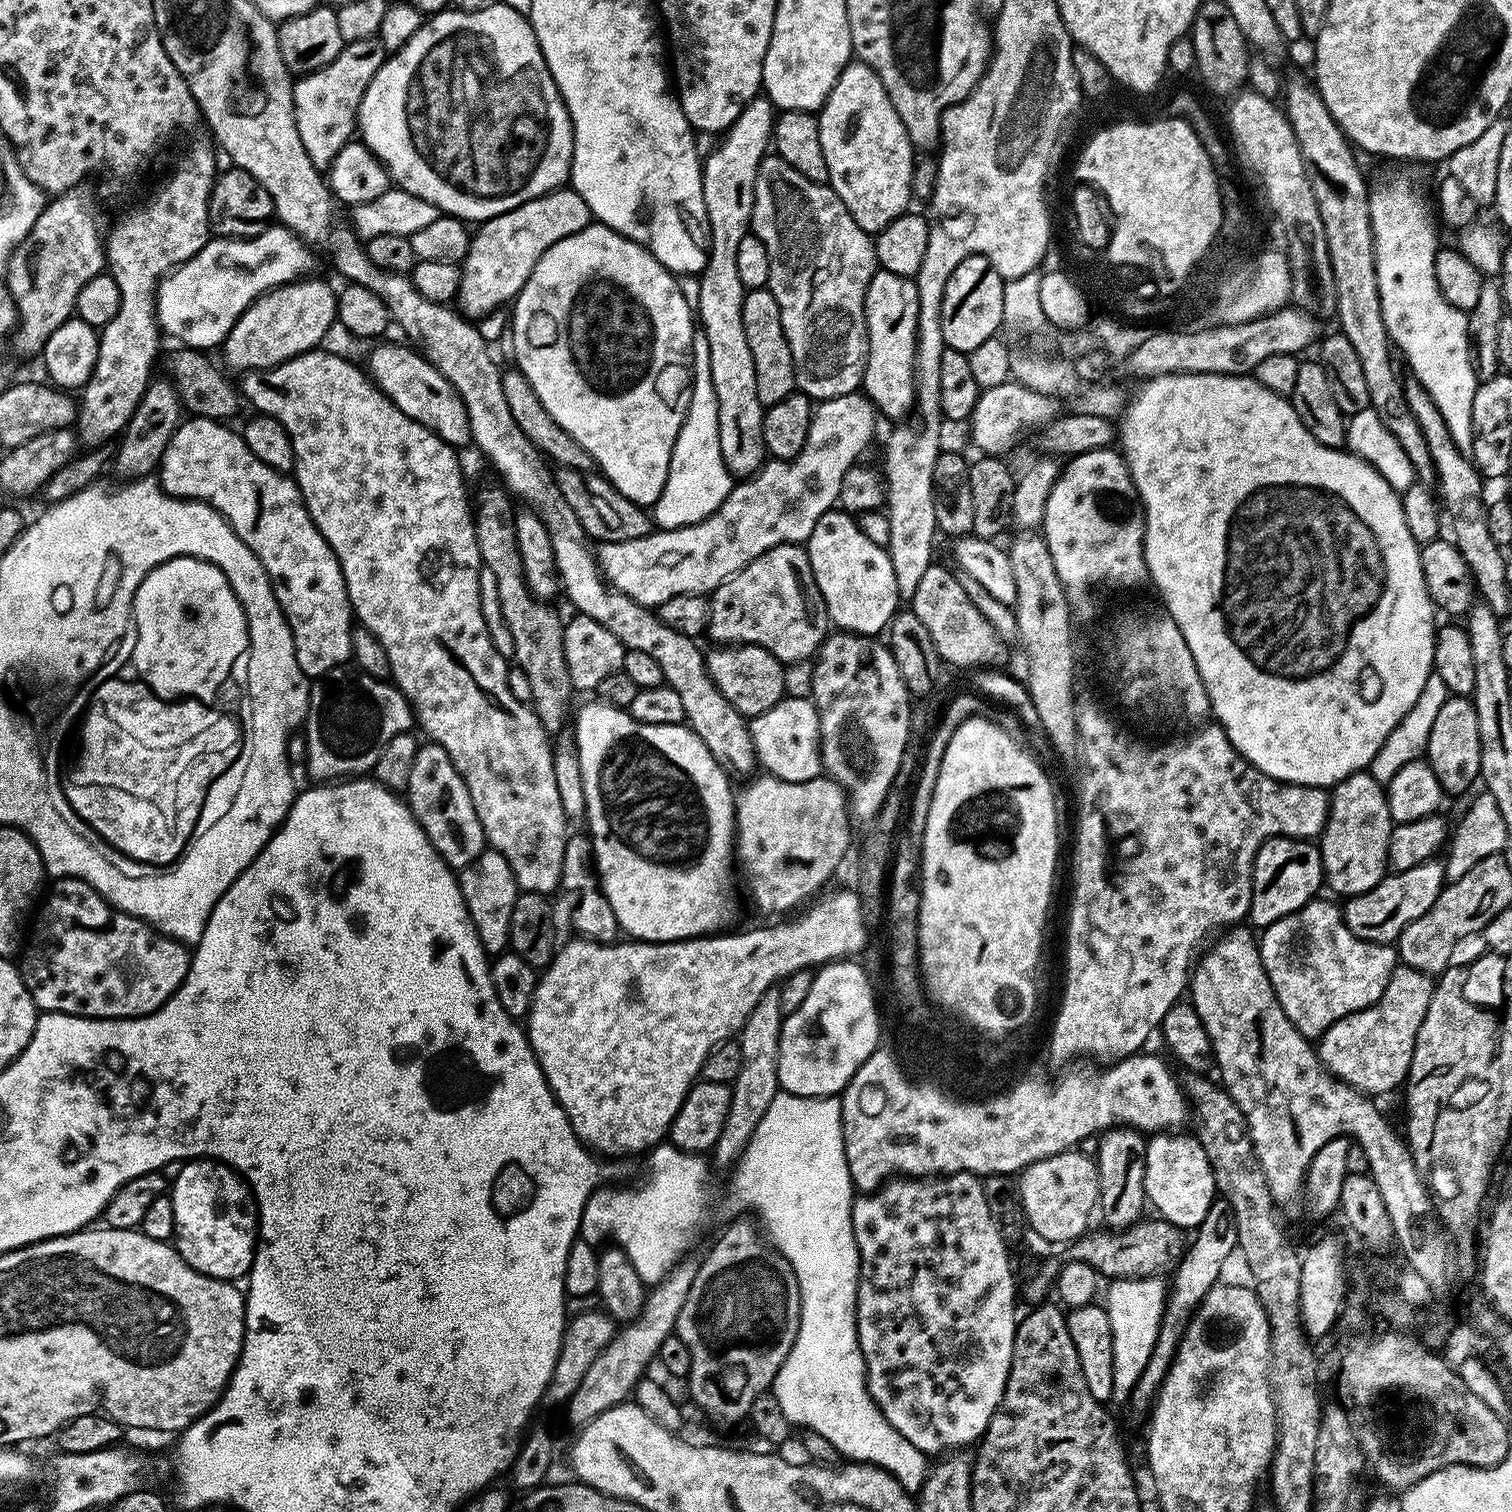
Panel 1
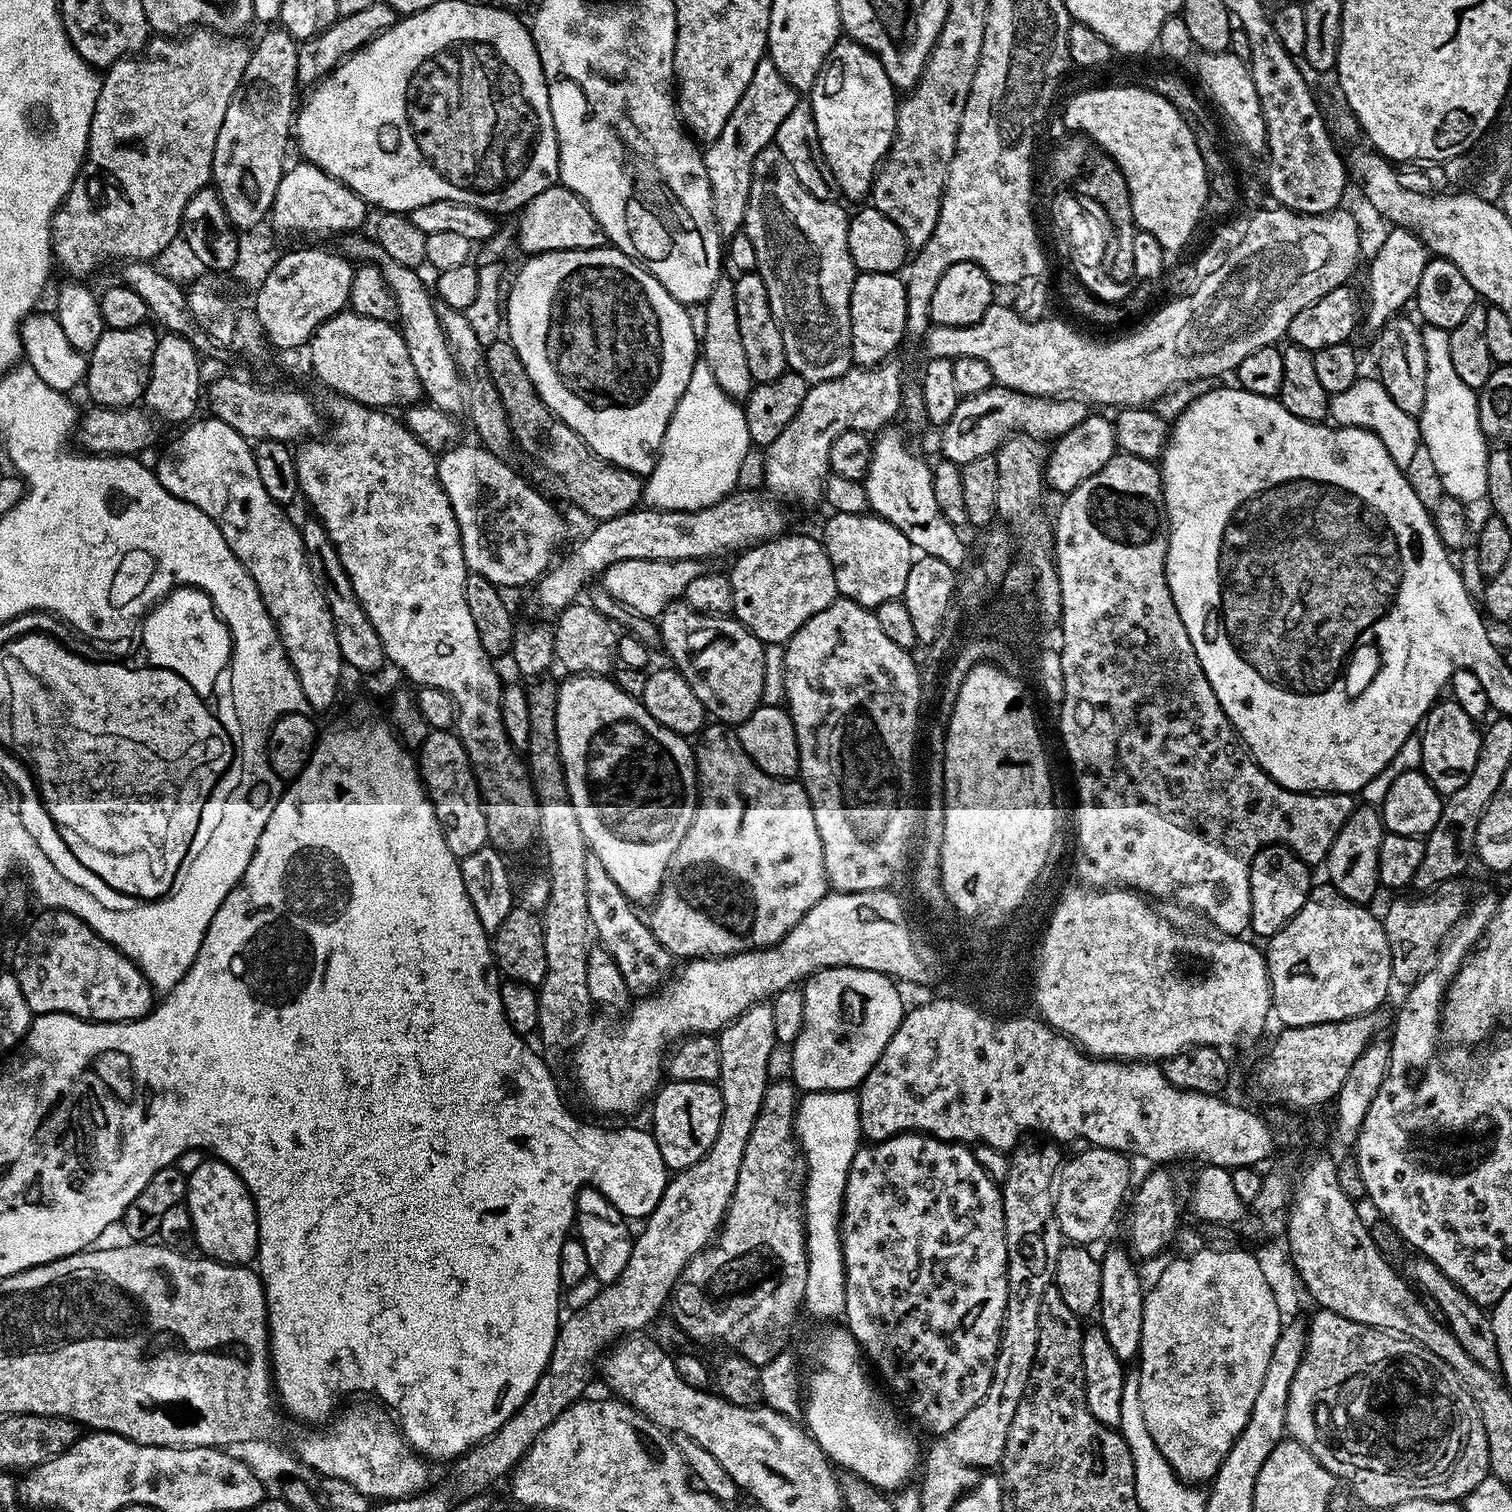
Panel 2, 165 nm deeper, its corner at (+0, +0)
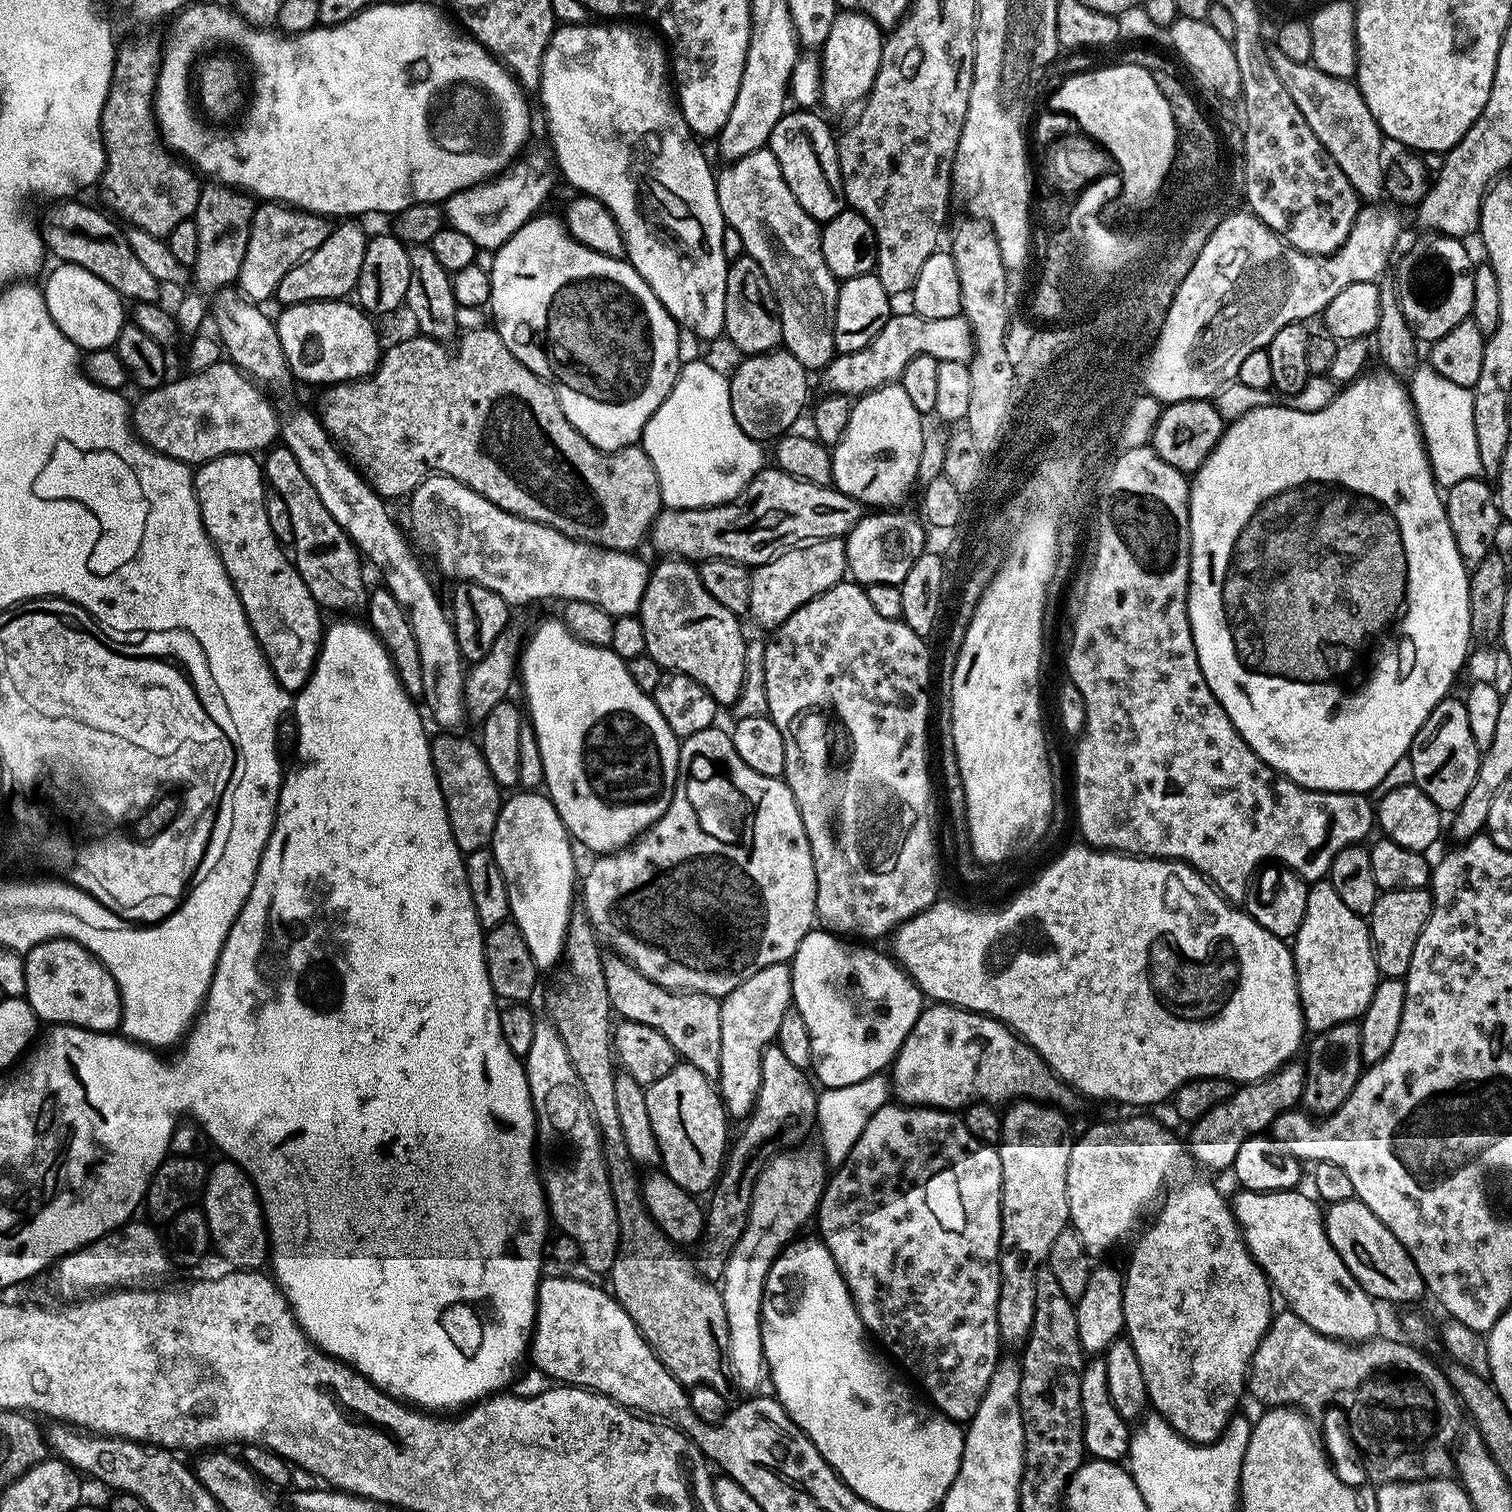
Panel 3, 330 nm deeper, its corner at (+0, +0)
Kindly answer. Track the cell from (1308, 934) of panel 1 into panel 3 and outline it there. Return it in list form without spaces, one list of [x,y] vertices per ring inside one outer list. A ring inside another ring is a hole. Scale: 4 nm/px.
[[[1331,879],[1315,881],[1309,887],[1306,914],[1290,947],[1292,961],[1296,967],[1300,1009],[1304,1015],[1305,1025],[1313,1033],[1326,1030],[1330,1026],[1338,1026],[1347,1020],[1355,1021],[1364,1015],[1366,1006],[1370,1006],[1370,998],[1374,998],[1374,990],[1382,979],[1376,965],[1376,951],[1372,948],[1372,930],[1365,917],[1354,914],[1354,910],[1350,910],[1350,906],[1346,906],[1346,902],[1338,898],[1338,890],[1334,890]]]

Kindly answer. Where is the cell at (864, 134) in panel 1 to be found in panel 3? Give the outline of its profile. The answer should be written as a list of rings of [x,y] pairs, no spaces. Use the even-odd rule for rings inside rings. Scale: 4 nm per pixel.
[[[841,11],[819,53],[820,94],[822,104],[832,112],[840,112],[851,104],[859,105],[874,86],[884,49],[885,33],[869,16],[860,12]]]

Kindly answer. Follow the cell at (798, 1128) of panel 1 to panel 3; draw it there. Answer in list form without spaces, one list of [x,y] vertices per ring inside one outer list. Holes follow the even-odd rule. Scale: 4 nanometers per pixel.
[[[877,1074],[862,1082],[854,1082],[850,1086],[824,1088],[816,1097],[816,1124],[820,1128],[822,1151],[827,1163],[839,1166],[854,1150],[854,1142],[862,1138],[862,1130],[866,1130],[866,1122],[874,1118],[874,1114],[890,1100],[890,1080],[887,1075]]]

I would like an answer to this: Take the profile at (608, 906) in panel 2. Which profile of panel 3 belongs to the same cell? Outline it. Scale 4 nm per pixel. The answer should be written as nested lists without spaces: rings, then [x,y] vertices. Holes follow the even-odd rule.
[[[608,954],[604,957],[606,994],[617,1017],[658,1030],[674,1046],[683,1063],[694,1066],[707,1080],[719,1081],[718,1054],[722,1054],[722,1014],[720,1000],[701,992],[674,992],[643,976],[631,960]]]

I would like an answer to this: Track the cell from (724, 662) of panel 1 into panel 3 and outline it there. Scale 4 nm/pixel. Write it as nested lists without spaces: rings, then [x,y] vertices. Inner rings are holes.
[[[664,558],[657,568],[651,569],[646,594],[642,594],[639,617],[642,631],[646,634],[646,655],[654,658],[660,667],[668,672],[681,672],[683,676],[694,678],[716,700],[717,705],[735,705],[742,690],[742,678],[746,670],[746,635],[740,629],[741,621],[726,606],[721,606],[715,598],[706,594],[695,563],[679,558]]]

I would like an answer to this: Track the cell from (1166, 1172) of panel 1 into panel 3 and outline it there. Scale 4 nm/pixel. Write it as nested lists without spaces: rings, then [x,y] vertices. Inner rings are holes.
[[[1237,1191],[1237,1196],[1231,1197],[1230,1207],[1240,1225],[1244,1244],[1264,1269],[1271,1287],[1292,1303],[1290,1311],[1302,1318],[1306,1326],[1332,1340],[1363,1342],[1373,1339],[1380,1328],[1377,1301],[1368,1295],[1354,1274],[1350,1274],[1346,1262],[1330,1242],[1321,1205],[1311,1195],[1308,1197],[1300,1191]]]

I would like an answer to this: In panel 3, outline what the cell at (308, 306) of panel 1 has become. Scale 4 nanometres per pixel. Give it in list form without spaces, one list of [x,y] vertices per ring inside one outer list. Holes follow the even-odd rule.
[[[348,218],[337,223],[326,242],[322,242],[322,246],[318,246],[318,250],[314,250],[300,264],[295,264],[286,274],[286,278],[278,282],[275,299],[281,300],[279,303],[287,306],[311,300],[338,300],[347,297],[358,282],[362,257],[366,254],[369,239],[369,233],[364,233],[363,226],[355,219]]]

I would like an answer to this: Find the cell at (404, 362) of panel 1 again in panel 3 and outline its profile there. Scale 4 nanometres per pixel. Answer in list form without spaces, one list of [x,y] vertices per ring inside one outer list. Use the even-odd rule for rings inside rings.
[[[347,299],[311,300],[301,304],[289,304],[281,307],[280,317],[275,317],[276,333],[282,342],[282,350],[286,354],[288,371],[293,377],[305,380],[308,384],[324,384],[335,386],[346,384],[350,380],[362,380],[372,375],[380,365],[382,343],[376,333],[373,317],[355,303],[347,304]]]

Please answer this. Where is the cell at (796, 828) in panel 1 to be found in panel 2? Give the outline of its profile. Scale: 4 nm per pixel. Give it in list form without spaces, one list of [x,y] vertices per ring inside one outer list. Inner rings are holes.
[[[709,723],[695,741],[694,755],[698,777],[698,799],[694,822],[690,822],[682,842],[678,842],[678,850],[674,850],[674,858],[666,869],[666,879],[654,897],[654,903],[651,905],[651,907],[653,906],[652,913],[647,913],[646,923],[654,934],[654,938],[658,938],[658,942],[662,942],[665,950],[676,958],[680,958],[680,956],[684,956],[683,958],[715,958],[733,956],[739,952],[753,952],[755,948],[771,948],[800,921],[806,914],[806,910],[810,910],[810,906],[814,906],[830,891],[826,862],[822,858],[822,838],[818,838],[818,826],[814,826],[814,810],[810,806],[810,798],[799,779],[781,778],[763,772],[744,753],[740,746],[739,735],[727,724]]]

